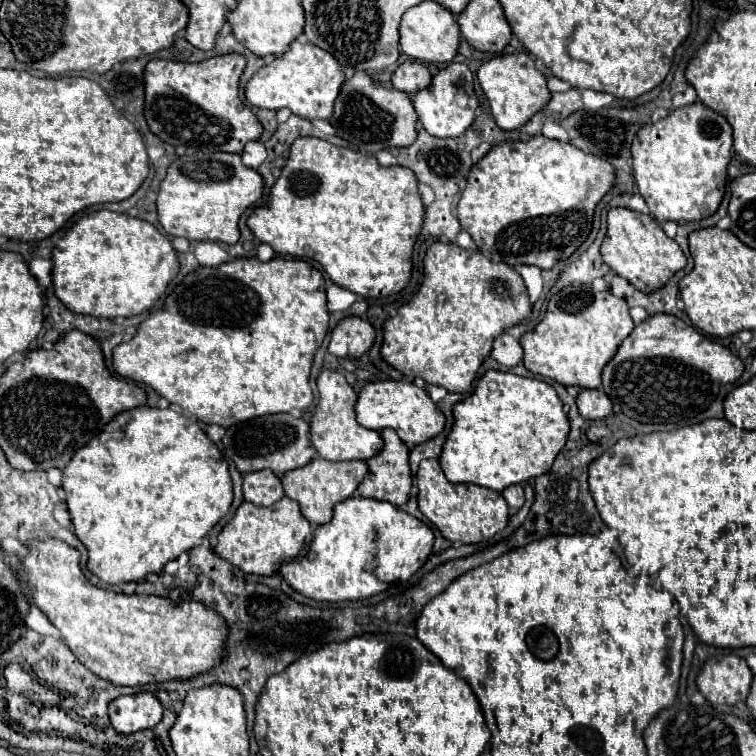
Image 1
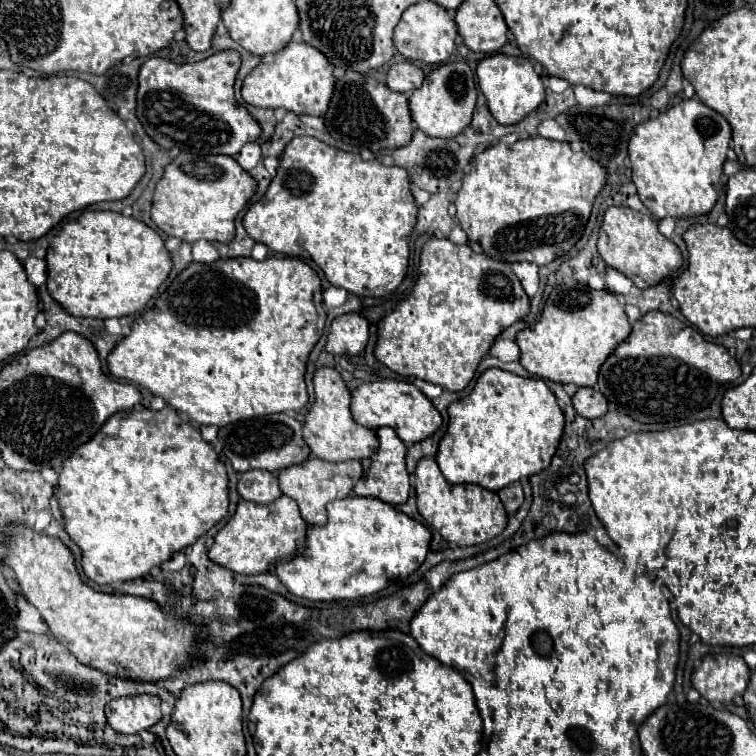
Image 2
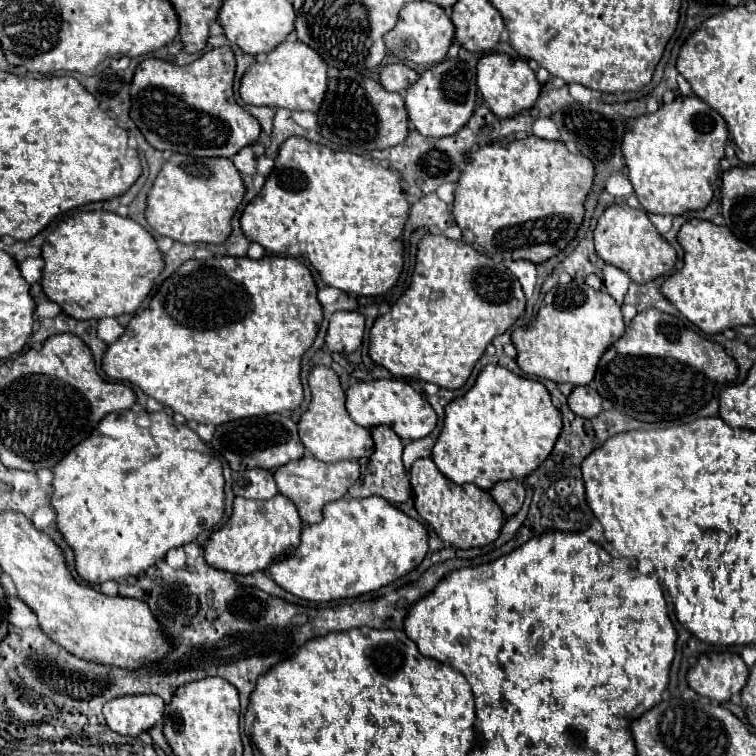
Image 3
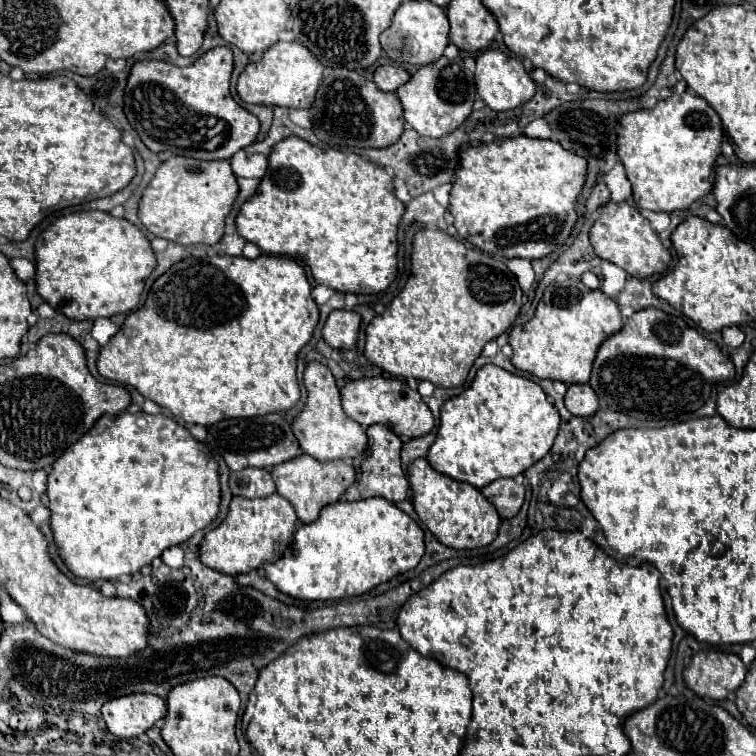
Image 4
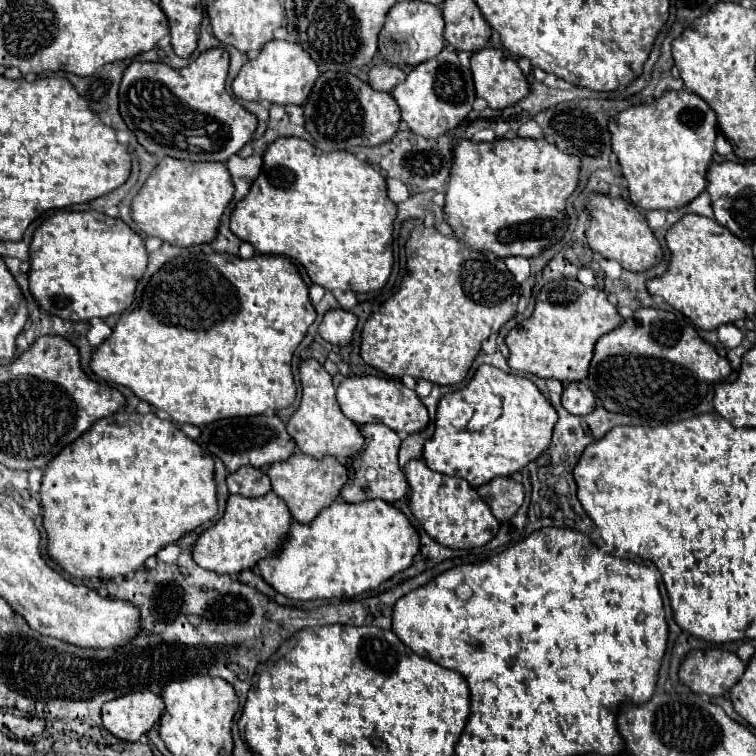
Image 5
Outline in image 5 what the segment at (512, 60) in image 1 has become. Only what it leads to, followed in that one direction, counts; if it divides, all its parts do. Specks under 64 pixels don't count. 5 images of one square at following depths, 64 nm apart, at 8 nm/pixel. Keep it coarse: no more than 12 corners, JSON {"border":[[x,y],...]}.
{"border":[[496,48],[470,58],[476,96],[502,110],[528,96],[518,62]]}

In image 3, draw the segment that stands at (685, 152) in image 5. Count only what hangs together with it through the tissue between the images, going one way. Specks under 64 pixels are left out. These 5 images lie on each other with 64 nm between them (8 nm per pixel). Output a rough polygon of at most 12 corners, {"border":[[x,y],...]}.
{"border":[[676,96],[628,122],[628,178],[650,214],[704,210],[724,118]]}

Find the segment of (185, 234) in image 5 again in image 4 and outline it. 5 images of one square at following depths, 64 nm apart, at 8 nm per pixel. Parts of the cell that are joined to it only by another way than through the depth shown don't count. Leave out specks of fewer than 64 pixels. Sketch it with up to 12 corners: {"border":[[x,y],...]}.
{"border":[[170,156],[138,218],[170,242],[218,244],[240,194],[228,160]]}

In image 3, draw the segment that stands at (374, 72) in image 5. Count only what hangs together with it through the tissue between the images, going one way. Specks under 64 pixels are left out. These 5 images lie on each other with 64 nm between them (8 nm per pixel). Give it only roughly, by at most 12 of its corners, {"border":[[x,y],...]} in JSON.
{"border":[[406,64],[380,70],[380,84],[388,92],[402,92],[418,78]]}

